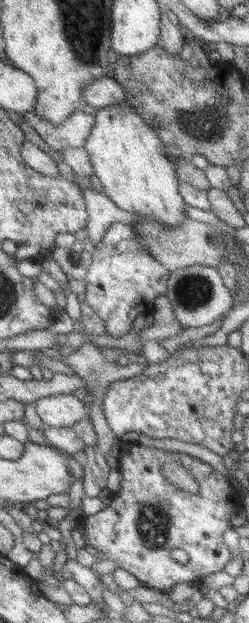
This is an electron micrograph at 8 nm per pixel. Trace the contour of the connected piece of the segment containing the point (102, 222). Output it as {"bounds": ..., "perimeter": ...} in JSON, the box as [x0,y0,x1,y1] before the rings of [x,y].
{"bounds":[83,188,144,246],"perimeter":[[[92,188],[83,189],[83,192],[86,210],[88,210],[88,223],[85,230],[88,233],[88,239],[94,243],[94,246],[100,244],[114,223],[132,226],[134,223],[144,220],[140,216],[120,209],[104,191],[96,191]]]}

